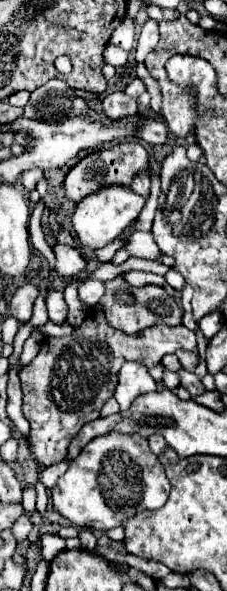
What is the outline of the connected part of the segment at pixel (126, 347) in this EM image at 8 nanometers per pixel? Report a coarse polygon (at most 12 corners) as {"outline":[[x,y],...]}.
{"outline":[[89,312],[21,370],[33,458],[67,456],[123,362],[197,352],[193,330],[125,334]]}

